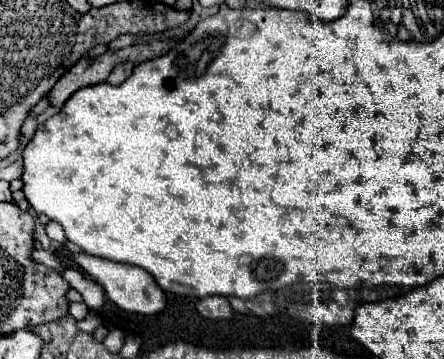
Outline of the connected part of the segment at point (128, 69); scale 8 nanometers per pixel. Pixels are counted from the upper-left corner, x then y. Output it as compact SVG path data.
M124 61L124 63L118 63L114 69L112 69L112 73L108 75L108 83L114 83L114 85L120 85L120 83L124 83L130 75L132 75L132 69L134 69L134 63L132 61Z

